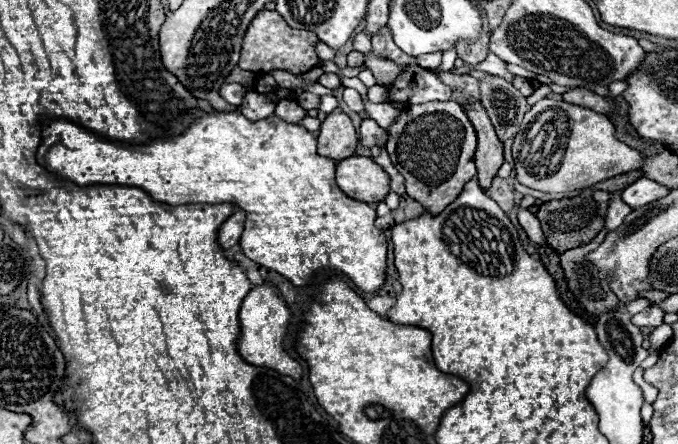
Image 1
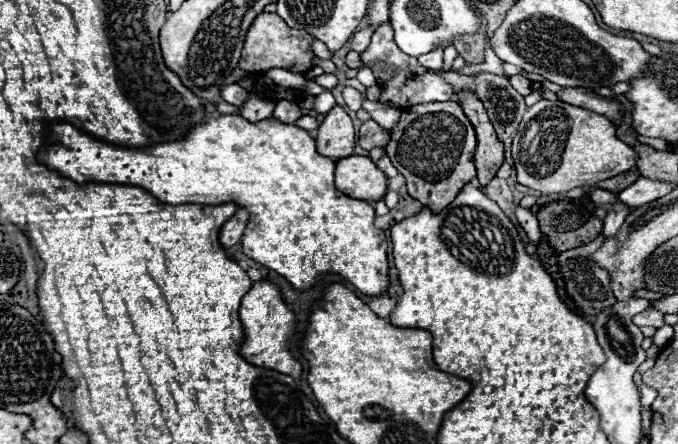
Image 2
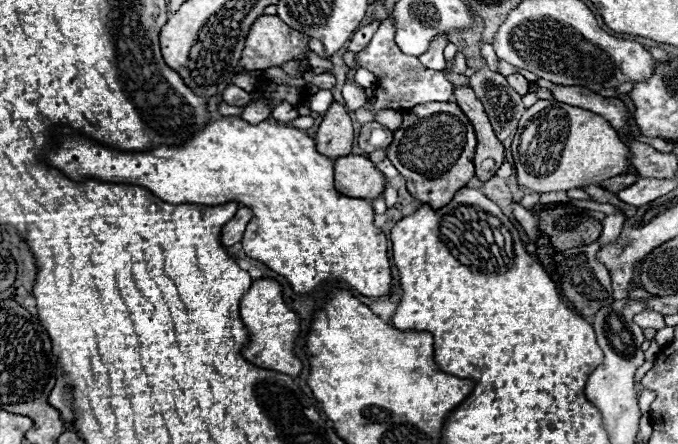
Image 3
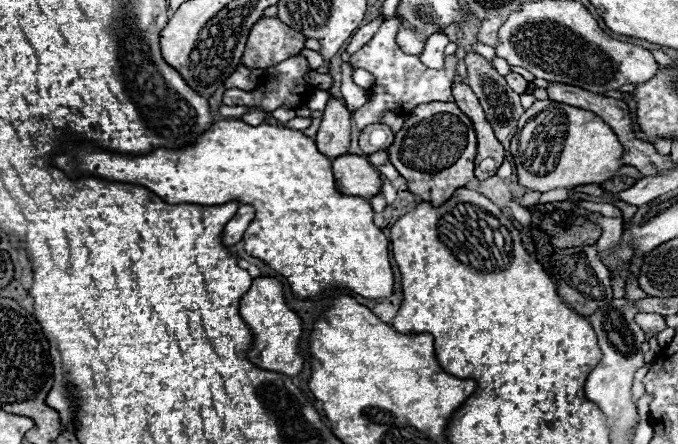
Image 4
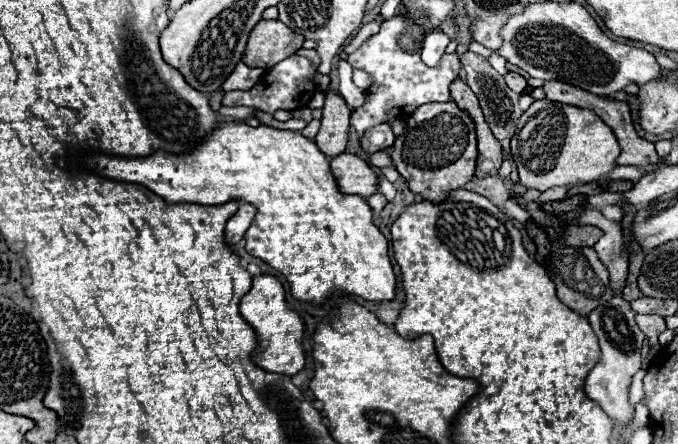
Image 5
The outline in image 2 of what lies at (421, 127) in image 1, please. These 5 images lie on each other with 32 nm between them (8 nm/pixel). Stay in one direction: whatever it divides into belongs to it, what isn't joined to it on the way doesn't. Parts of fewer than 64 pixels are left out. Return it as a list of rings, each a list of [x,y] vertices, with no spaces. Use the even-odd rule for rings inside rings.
[[[428,102],[416,104],[402,112],[400,122],[390,130],[392,138],[386,154],[398,172],[406,178],[406,188],[412,198],[422,202],[434,214],[444,210],[456,194],[474,178],[474,148],[476,134],[458,102]]]

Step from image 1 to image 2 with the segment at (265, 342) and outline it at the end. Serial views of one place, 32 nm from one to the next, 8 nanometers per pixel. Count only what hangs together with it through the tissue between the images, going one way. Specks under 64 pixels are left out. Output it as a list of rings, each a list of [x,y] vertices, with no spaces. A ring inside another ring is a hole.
[[[256,282],[250,292],[242,298],[240,306],[240,322],[244,328],[244,342],[240,346],[240,354],[256,366],[272,368],[280,374],[288,374],[292,378],[300,378],[302,364],[294,360],[288,352],[288,340],[294,334],[294,314],[286,308],[284,300],[280,298],[278,286],[270,282]]]

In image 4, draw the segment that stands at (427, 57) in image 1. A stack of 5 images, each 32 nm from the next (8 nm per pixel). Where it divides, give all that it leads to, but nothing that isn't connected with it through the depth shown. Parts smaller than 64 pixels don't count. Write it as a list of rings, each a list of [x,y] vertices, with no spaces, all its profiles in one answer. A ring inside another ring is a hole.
[[[432,34],[432,38],[428,38],[426,42],[426,50],[420,54],[420,60],[428,66],[428,68],[440,68],[444,66],[444,48],[450,40],[446,38],[446,34]]]

